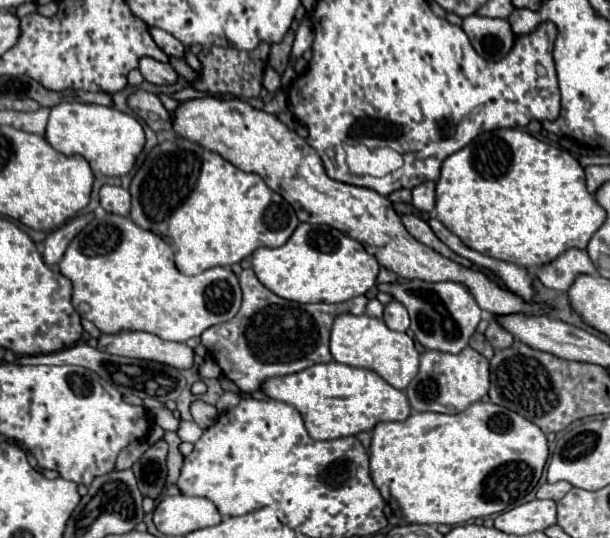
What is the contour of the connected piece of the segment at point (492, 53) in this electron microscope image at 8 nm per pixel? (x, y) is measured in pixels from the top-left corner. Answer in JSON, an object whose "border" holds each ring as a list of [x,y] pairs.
{"border":[[[466,16],[462,20],[462,30],[470,38],[474,50],[486,60],[504,58],[514,42],[512,28],[508,20],[502,18],[486,18],[486,16]]]}

